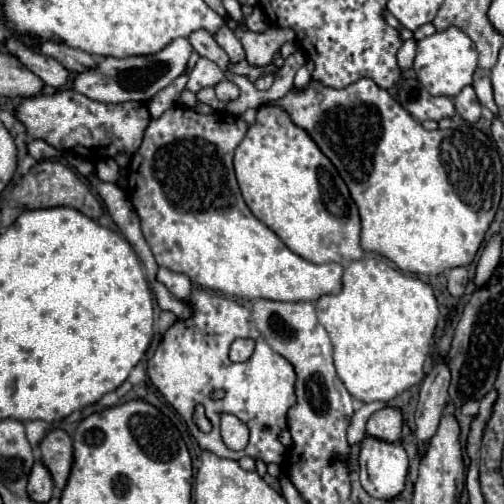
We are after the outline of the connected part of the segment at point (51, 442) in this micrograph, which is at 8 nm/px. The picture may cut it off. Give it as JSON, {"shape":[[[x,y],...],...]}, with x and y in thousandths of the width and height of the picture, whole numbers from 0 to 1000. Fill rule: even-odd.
{"shape":[[[101,853],[77,881],[81,913],[97,929],[113,968],[129,968],[141,921],[145,921],[145,885],[141,869],[125,853]]]}

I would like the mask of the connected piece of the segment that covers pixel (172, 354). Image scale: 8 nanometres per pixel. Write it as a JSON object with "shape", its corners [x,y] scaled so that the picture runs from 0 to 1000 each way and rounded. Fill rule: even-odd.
{"shape":[[[383,571],[375,587],[375,607],[383,607],[383,623],[371,635],[351,635],[331,659],[327,675],[308,694],[304,710],[296,714],[292,742],[304,758],[304,766],[323,782],[323,790],[363,825],[371,837],[379,861],[395,877],[403,893],[415,893],[438,909],[478,913],[482,905],[498,905],[502,913],[522,913],[526,921],[562,921],[565,917],[565,885],[554,877],[554,861],[562,853],[573,853],[573,837],[565,833],[573,810],[581,806],[581,762],[589,754],[589,742],[581,738],[581,726],[562,706],[550,706],[534,683],[526,683],[526,671],[510,651],[502,651],[498,619],[482,611],[474,599],[415,583],[403,571]],[[466,671],[502,671],[506,675],[506,698],[490,718],[462,722],[454,714],[454,687]],[[442,770],[446,790],[423,794],[419,778]],[[391,802],[407,806],[411,829],[423,841],[419,861],[403,861],[383,837],[383,810]],[[442,817],[466,821],[478,837],[490,841],[498,869],[486,893],[462,897],[454,893],[435,861],[435,829]]]}

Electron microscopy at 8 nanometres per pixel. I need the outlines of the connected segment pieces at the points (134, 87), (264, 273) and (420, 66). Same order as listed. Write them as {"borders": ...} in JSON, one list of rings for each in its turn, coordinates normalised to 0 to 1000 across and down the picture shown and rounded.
{"borders":[[[[351,75],[351,79],[343,79],[343,87],[335,87],[331,95],[323,95],[312,107],[300,107],[300,111],[252,111],[252,115],[220,115],[216,111],[216,115],[200,115],[196,127],[188,135],[181,135],[177,143],[149,147],[145,179],[169,187],[181,198],[212,202],[212,206],[216,202],[240,206],[240,202],[256,202],[256,198],[292,202],[292,198],[304,194],[304,187],[312,187],[315,179],[335,171],[355,147],[363,147],[379,103],[383,103],[383,95],[371,83],[371,75]]],[[[363,210],[327,218],[292,250],[284,286],[260,310],[252,333],[252,381],[312,524],[375,548],[379,560],[403,571],[486,595],[530,591],[565,599],[625,599],[641,583],[673,579],[681,544],[681,532],[673,524],[621,524],[589,508],[554,476],[542,456],[510,437],[482,401],[462,341],[462,298],[482,278],[490,254],[494,250],[482,234],[466,234],[454,222],[391,226],[387,218]]],[[[891,52],[879,63],[863,63],[859,71],[847,71],[827,83],[827,111],[819,123],[819,139],[827,147],[827,159],[847,175],[855,190],[907,190],[923,171],[935,167],[938,143],[946,135],[946,99],[935,75],[903,56]]]]}

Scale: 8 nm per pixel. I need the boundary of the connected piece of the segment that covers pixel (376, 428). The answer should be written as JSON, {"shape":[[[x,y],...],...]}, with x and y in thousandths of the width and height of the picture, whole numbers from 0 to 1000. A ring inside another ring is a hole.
{"shape":[[[764,806],[744,817],[728,837],[728,861],[764,877],[788,877],[796,869],[800,821],[788,806]]]}

